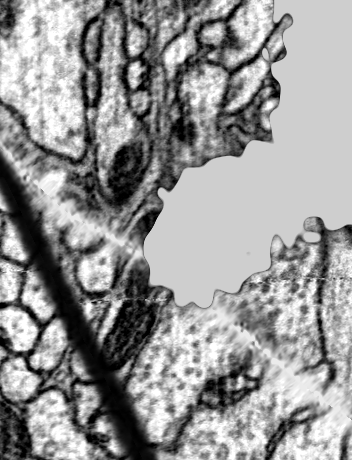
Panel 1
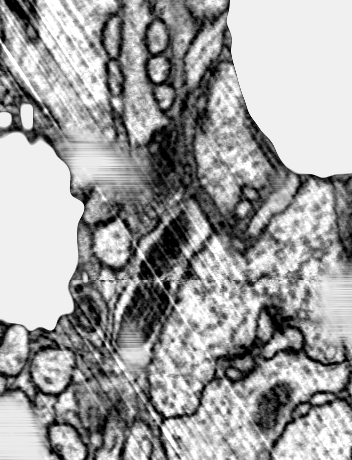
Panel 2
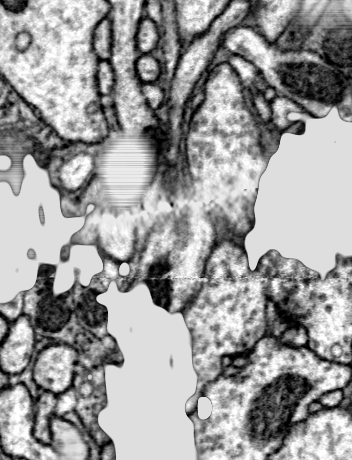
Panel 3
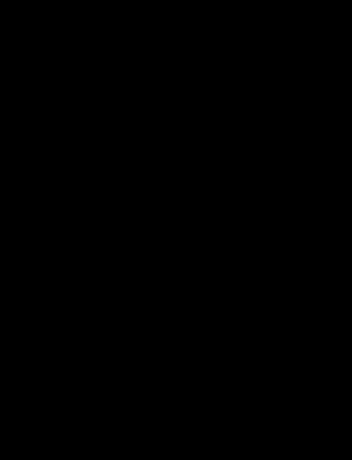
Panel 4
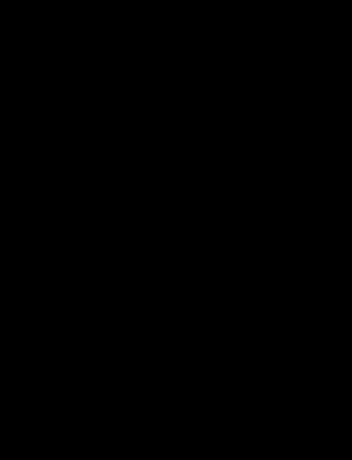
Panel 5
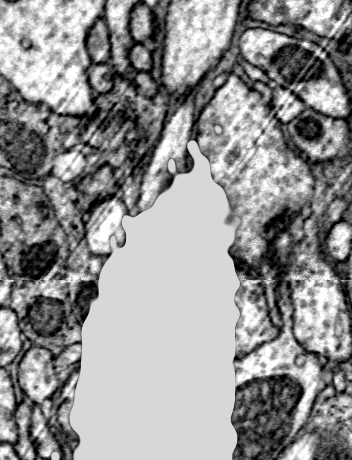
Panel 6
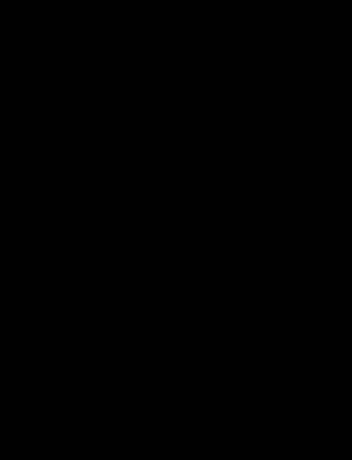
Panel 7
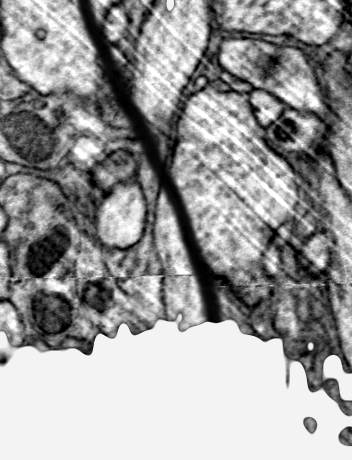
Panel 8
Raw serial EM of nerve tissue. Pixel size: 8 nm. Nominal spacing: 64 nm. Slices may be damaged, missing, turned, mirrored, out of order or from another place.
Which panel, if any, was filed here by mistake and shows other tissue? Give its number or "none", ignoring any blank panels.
none

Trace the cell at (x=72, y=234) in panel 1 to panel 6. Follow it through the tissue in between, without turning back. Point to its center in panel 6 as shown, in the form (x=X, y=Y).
(x=100, y=185)

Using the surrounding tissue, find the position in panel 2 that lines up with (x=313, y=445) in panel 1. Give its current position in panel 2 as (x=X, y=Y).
(x=327, y=425)

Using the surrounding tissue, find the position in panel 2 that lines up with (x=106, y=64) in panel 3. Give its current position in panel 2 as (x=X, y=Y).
(x=113, y=62)

